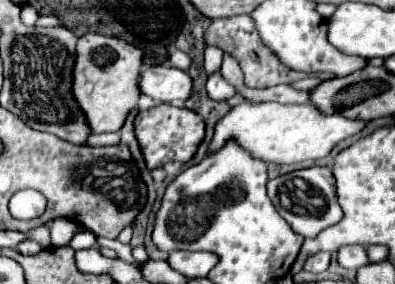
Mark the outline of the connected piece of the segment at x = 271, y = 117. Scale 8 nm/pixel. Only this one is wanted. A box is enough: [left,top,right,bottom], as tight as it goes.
[208,102,364,164]

